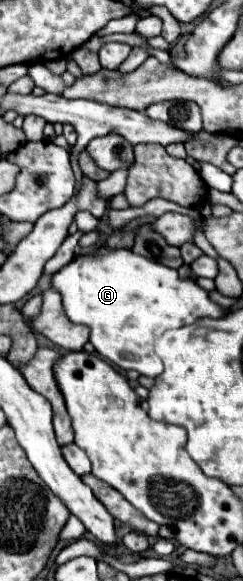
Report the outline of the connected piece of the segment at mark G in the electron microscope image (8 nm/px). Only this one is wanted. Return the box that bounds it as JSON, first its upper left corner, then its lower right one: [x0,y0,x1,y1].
[53,248,225,376]

